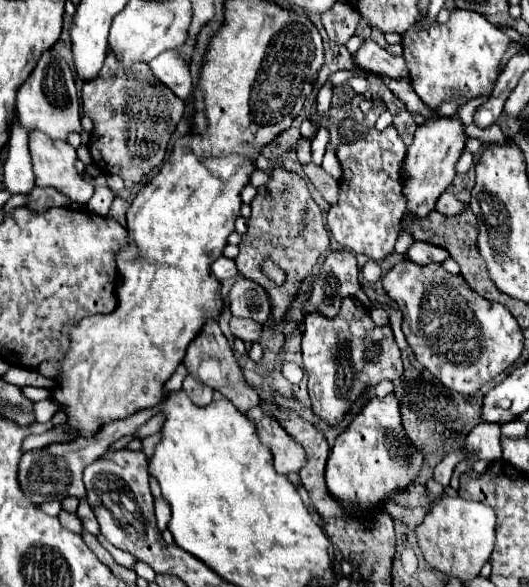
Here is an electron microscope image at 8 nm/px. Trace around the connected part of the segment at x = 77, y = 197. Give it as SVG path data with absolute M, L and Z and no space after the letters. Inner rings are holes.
M33 131L33 135L29 135L29 153L31 153L33 173L37 177L37 185L39 187L55 187L55 189L63 191L65 195L69 195L73 203L87 205L87 201L93 195L93 185L89 181L85 181L77 173L77 169L75 169L77 153L75 153L75 149L69 143L61 143L57 139L49 139L49 135L45 135L41 131Z

